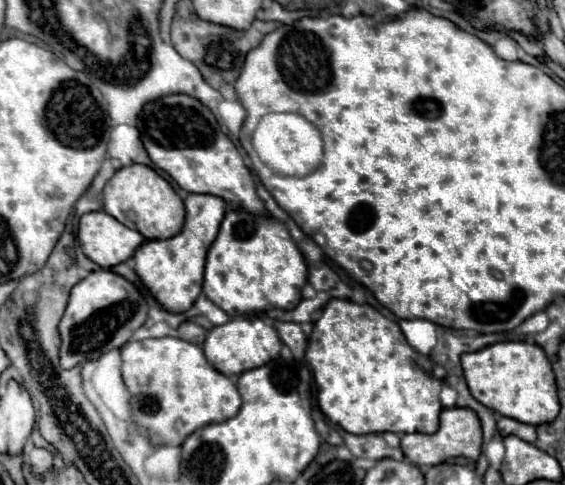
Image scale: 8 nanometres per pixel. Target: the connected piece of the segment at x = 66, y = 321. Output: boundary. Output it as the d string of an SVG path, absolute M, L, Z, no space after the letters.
M92 271L86 279L78 281L70 291L70 301L66 305L66 311L58 323L60 333L60 367L72 369L84 361L94 361L100 355L108 353L114 347L122 347L132 339L132 333L142 327L146 321L146 297L140 289L136 289L132 283L128 283L124 277L112 273L112 271Z

